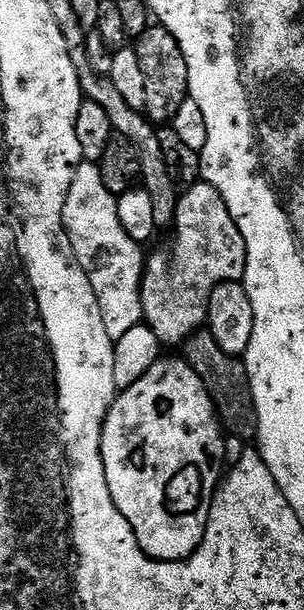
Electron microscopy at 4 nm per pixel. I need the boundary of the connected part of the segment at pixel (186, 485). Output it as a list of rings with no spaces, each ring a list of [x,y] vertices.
[[[159,358],[150,367],[148,374],[144,374],[144,378],[132,382],[132,386],[121,389],[115,395],[114,404],[108,410],[106,421],[102,427],[104,474],[108,482],[108,490],[112,494],[112,502],[116,502],[120,514],[124,514],[124,518],[128,518],[128,526],[132,526],[132,530],[136,534],[136,542],[142,547],[142,553],[149,556],[150,559],[163,562],[189,560],[202,544],[206,529],[210,527],[210,504],[214,500],[215,491],[220,483],[220,473],[223,471],[222,459],[226,456],[226,444],[222,441],[222,436],[224,437],[224,428],[219,421],[218,413],[214,410],[214,400],[204,386],[204,382],[196,374],[194,367],[187,364],[185,359],[166,360],[166,358]]]

